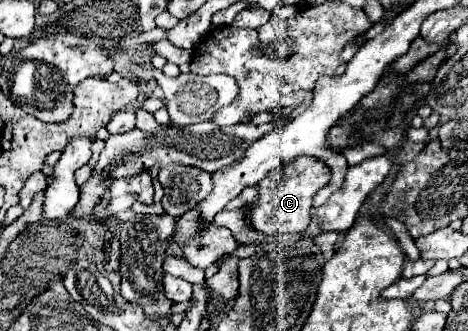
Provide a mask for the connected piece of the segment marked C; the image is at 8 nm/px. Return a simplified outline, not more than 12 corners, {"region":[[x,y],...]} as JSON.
{"region":[[313,156],[277,166],[247,218],[265,234],[305,232],[331,170]]}

